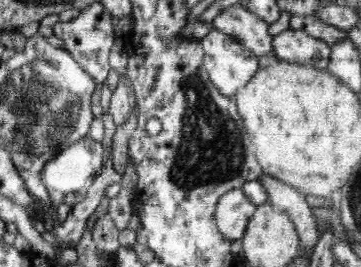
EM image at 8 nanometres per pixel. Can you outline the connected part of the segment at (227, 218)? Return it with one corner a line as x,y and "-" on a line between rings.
237,188
221,196
214,218
219,231
237,246
255,211
257,206
247,199
241,188

